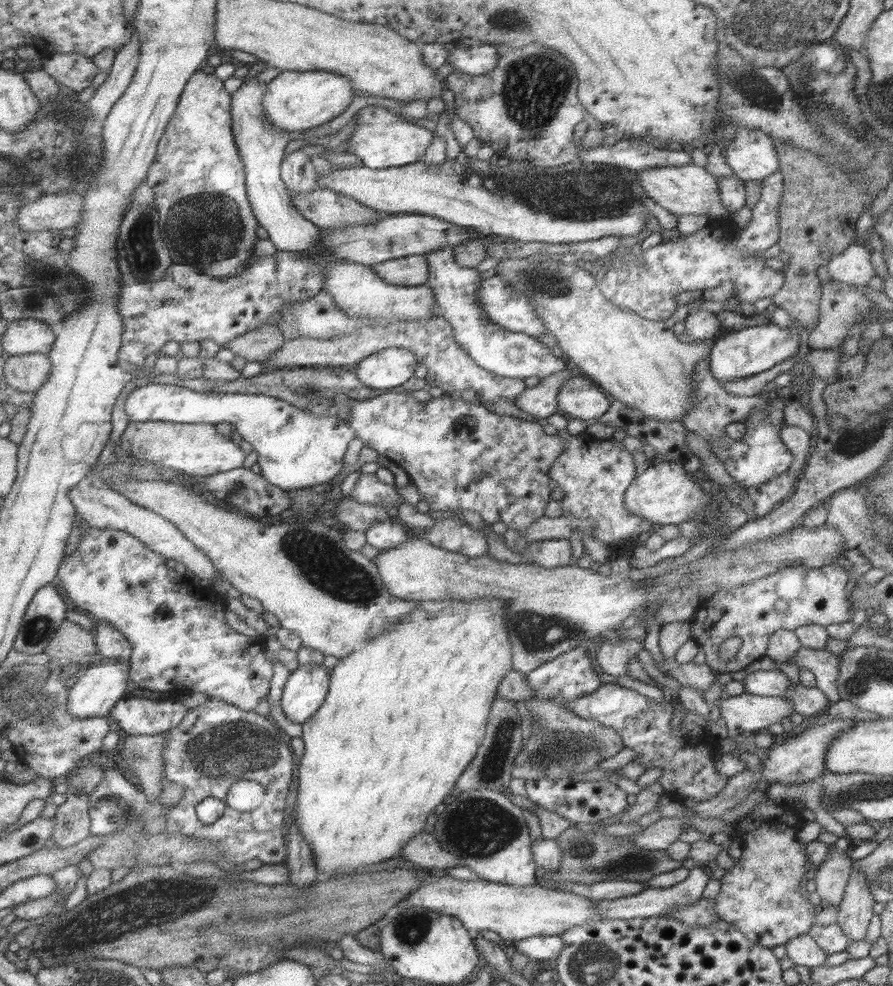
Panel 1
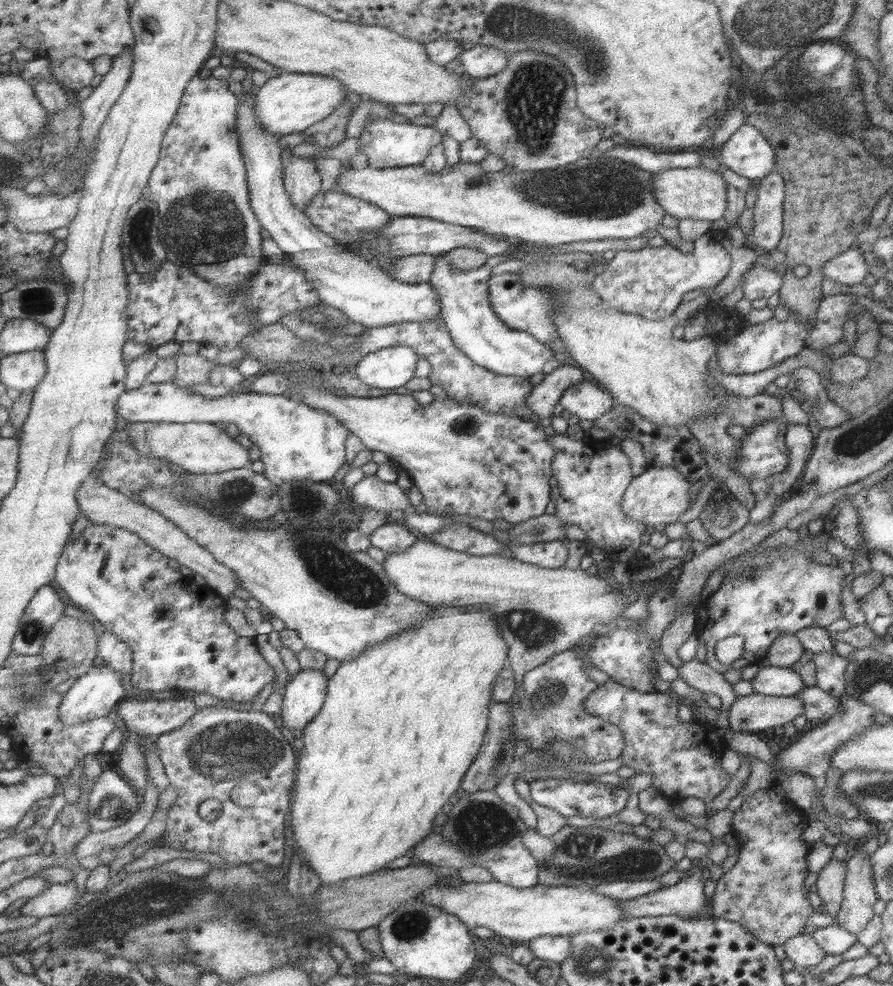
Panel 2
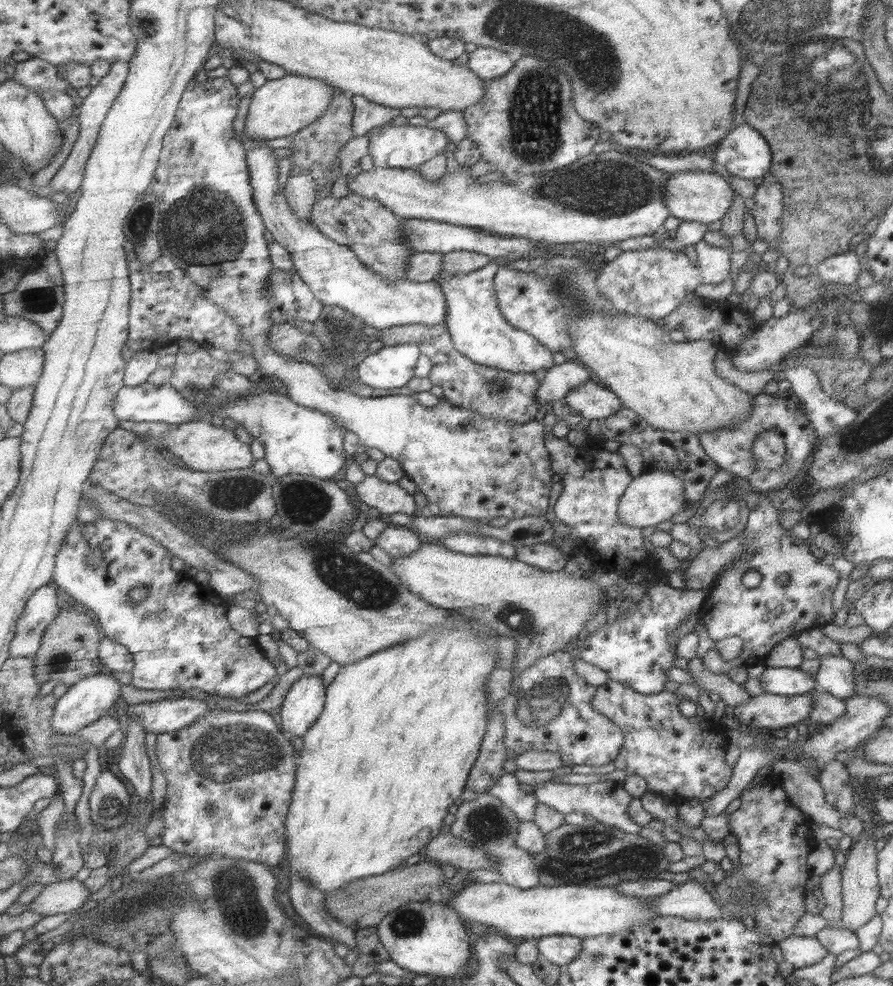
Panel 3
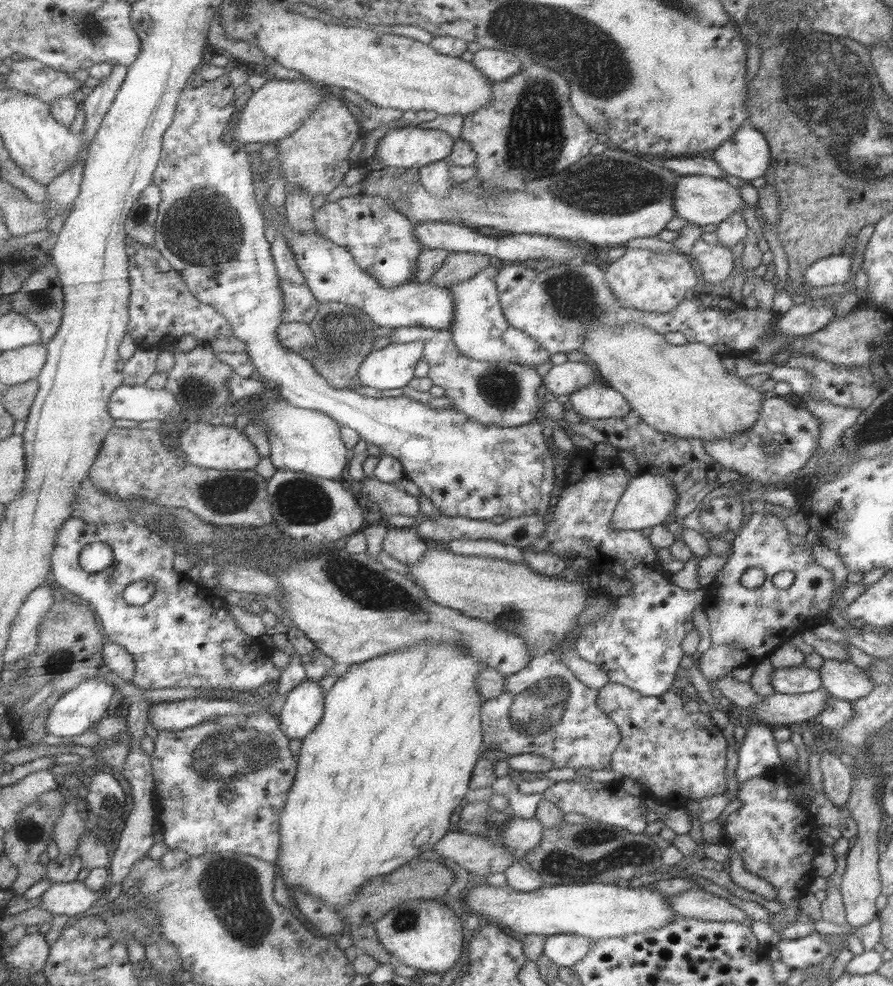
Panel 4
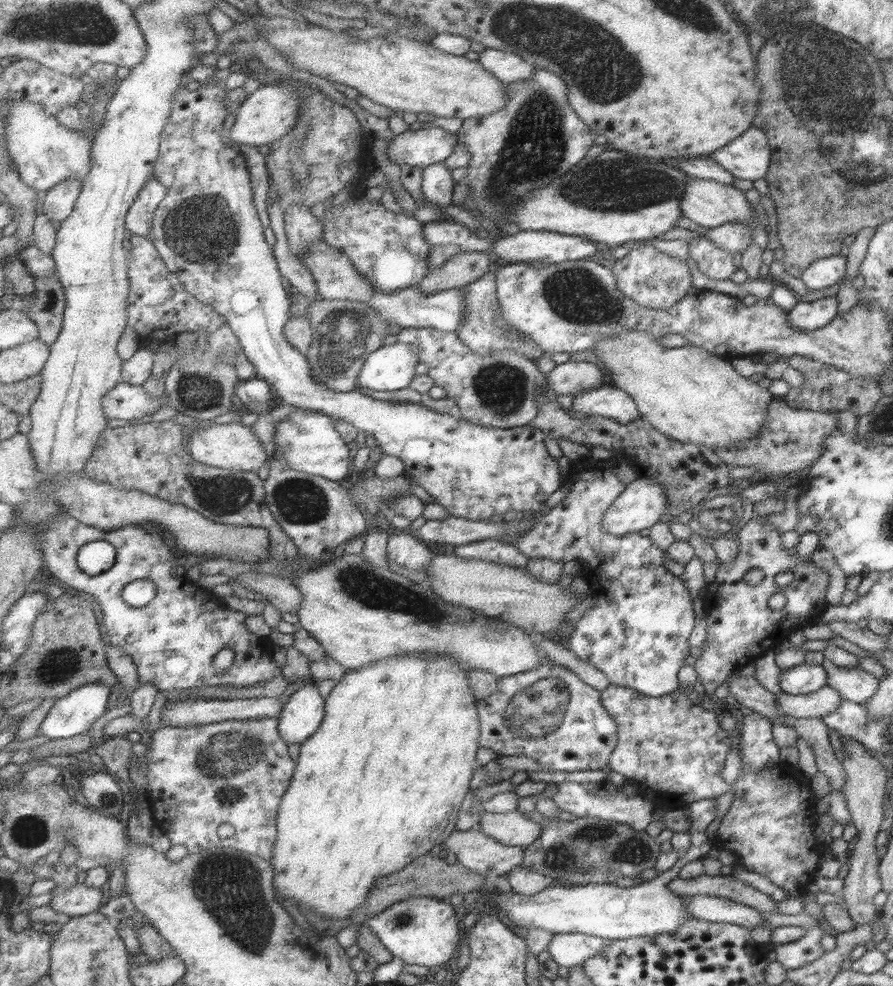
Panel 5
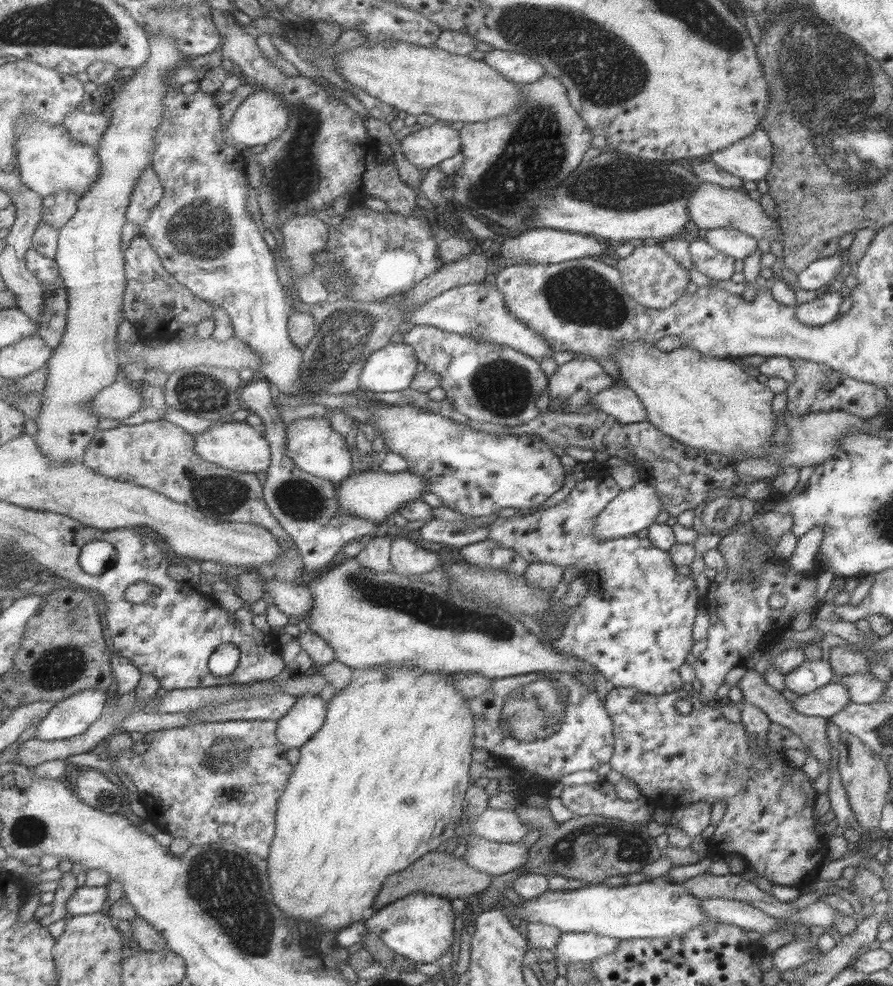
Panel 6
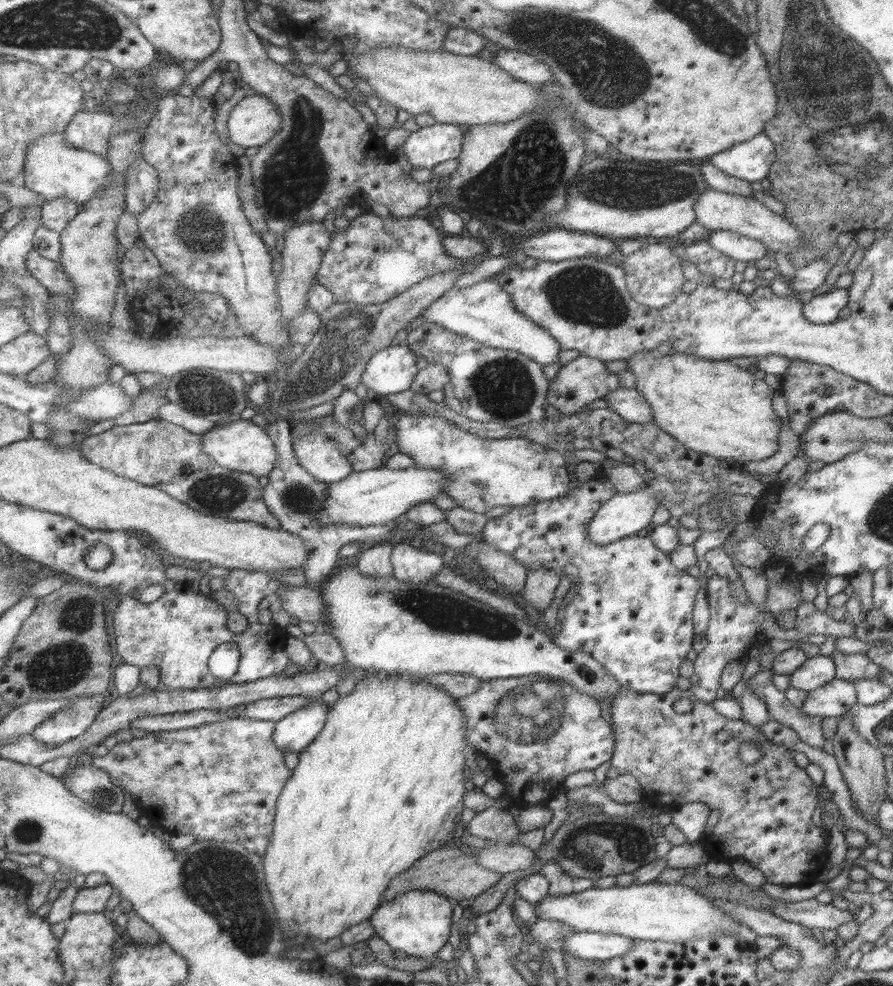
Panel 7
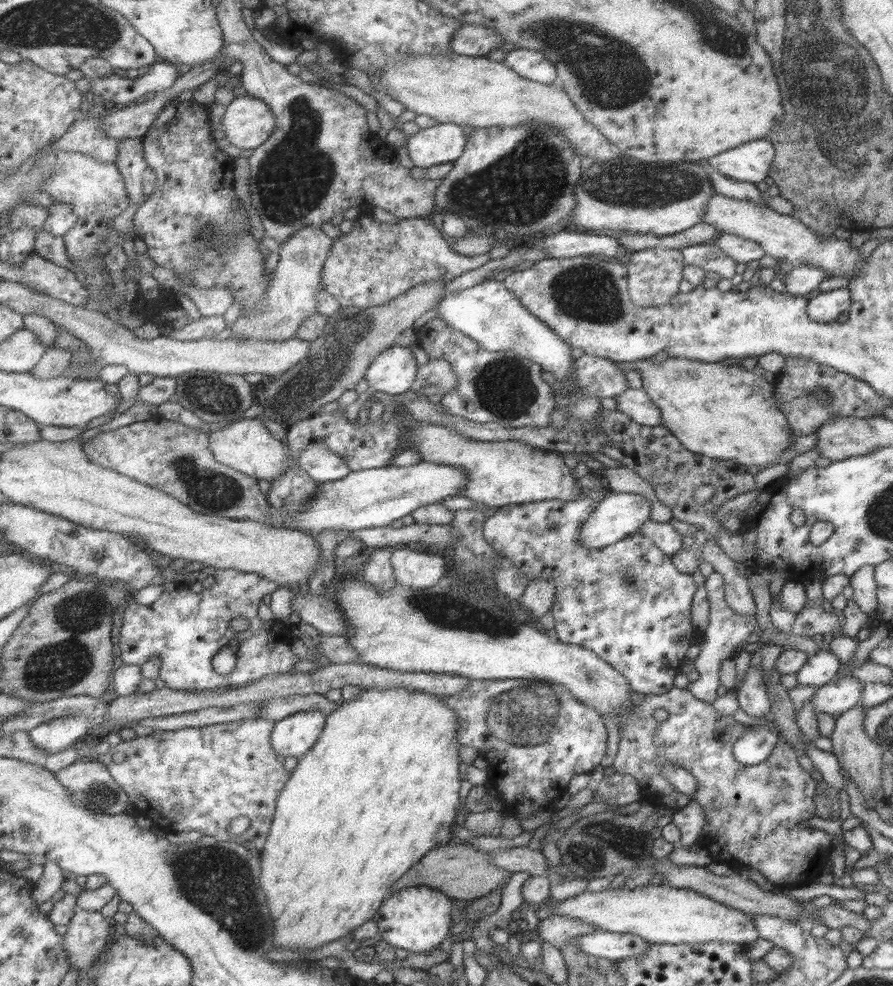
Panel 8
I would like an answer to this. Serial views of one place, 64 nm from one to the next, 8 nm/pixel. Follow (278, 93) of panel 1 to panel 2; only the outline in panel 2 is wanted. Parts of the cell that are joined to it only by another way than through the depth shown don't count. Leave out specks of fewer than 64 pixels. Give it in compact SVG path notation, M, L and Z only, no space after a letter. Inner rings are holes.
M279 72L279 75L269 78L269 80L262 86L257 88L257 122L265 128L266 132L278 136L287 136L293 133L303 133L309 127L327 119L329 115L337 111L337 107L341 105L341 101L345 101L347 96L347 88L343 86L341 80L323 76L323 74L299 74L295 72Z

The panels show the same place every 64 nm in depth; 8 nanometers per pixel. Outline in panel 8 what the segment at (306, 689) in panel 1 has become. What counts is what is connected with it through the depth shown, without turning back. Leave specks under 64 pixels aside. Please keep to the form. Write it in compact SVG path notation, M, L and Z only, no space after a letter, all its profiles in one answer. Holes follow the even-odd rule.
M321 710L297 712L276 722L272 742L277 753L284 758L305 757L323 734L328 716Z

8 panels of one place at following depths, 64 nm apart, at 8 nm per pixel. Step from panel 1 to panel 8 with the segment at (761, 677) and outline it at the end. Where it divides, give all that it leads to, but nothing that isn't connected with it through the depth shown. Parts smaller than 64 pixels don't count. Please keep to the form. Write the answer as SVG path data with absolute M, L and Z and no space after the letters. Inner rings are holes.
M818 650L809 656L797 674L797 684L821 687L831 682L840 670L840 661L830 651Z

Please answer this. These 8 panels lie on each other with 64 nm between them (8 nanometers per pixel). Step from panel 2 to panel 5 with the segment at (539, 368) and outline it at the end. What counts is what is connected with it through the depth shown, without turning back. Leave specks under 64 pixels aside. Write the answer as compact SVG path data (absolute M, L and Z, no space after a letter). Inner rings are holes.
M491 270L474 284L463 288L465 295L467 295L467 318L465 318L465 324L461 326L461 330L457 331L457 333L459 333L461 340L465 341L473 351L477 351L481 355L499 351L517 351L517 353L527 355L529 359L538 362L539 358L545 354L545 350L538 346L535 340L530 337L525 338L523 334L517 334L513 328L509 332L505 332L508 321L503 317L496 276L497 272Z

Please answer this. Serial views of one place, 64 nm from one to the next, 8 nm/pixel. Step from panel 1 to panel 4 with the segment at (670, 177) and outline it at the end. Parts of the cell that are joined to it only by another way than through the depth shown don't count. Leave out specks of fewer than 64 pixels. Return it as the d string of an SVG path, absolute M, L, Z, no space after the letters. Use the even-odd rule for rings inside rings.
M680 176L675 190L673 190L673 209L677 217L685 219L689 224L705 226L718 225L729 216L744 209L744 202L740 198L737 188L730 186L724 179L709 176Z

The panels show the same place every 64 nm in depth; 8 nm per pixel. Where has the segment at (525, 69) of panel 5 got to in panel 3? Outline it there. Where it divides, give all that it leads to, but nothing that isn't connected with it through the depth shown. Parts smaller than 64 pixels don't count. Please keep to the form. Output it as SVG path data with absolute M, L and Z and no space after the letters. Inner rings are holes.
M477 46L473 52L469 53L467 62L467 65L486 81L505 76L507 72L515 68L515 64L517 61L513 59L512 54L483 46Z

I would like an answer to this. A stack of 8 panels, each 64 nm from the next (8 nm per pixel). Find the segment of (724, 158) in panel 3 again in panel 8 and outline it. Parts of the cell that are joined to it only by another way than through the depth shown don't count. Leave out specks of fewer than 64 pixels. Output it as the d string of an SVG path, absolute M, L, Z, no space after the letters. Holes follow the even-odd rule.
M760 138L721 152L704 164L729 179L756 185L768 176L773 158L771 142Z

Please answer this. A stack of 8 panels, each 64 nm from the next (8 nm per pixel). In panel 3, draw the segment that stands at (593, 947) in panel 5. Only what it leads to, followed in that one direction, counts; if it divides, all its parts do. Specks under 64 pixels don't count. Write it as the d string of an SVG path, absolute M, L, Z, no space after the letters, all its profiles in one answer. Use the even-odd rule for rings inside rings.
M553 935L539 938L539 951L553 964L563 968L571 964L583 950L583 939L578 936Z

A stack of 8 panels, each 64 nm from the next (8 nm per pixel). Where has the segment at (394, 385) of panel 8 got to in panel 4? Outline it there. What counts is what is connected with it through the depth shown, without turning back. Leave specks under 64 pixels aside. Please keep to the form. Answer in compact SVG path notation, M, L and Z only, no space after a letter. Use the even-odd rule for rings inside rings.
M424 342L389 343L373 351L361 364L358 378L379 390L405 388L415 379L415 368L424 357Z

